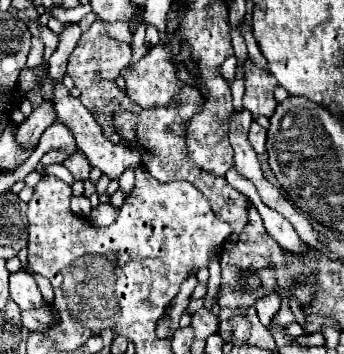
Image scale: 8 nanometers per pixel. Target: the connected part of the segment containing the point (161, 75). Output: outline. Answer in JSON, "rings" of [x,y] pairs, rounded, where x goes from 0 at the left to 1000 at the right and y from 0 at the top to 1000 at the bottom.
{"rings":[[[471,119],[430,141],[419,164],[366,186],[349,215],[366,226],[366,271],[407,294],[413,305],[494,294],[535,243],[512,220],[512,181],[494,175],[500,147],[488,147]]]}

